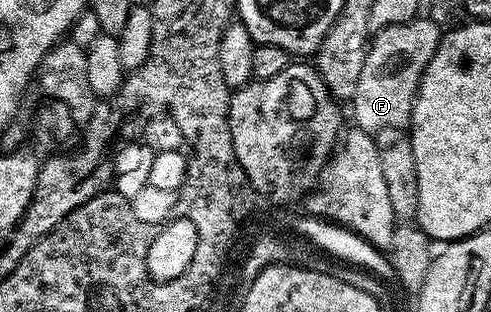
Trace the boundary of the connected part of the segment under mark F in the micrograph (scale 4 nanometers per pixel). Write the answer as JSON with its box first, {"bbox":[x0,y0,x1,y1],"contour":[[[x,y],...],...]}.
{"bbox":[351,18,443,137],"contour":[[[425,18],[387,25],[387,29],[376,32],[370,38],[363,69],[359,72],[359,85],[355,85],[351,100],[352,122],[360,131],[381,137],[386,133],[404,132],[412,124],[413,106],[421,78],[431,57],[435,57],[435,49],[439,49],[443,34],[443,27],[435,20]]]}

